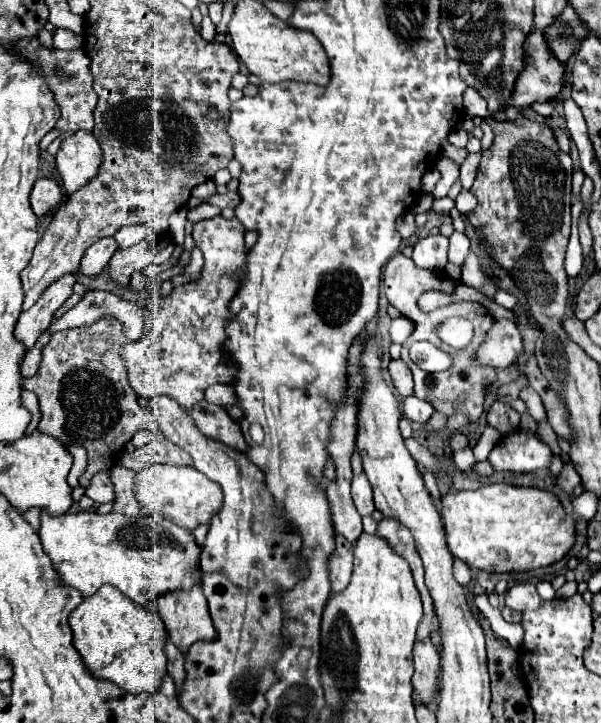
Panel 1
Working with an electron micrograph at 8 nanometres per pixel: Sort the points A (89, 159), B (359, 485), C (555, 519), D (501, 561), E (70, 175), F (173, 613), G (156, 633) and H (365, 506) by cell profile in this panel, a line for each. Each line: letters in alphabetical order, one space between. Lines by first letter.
A E
B H
C D
F
G

